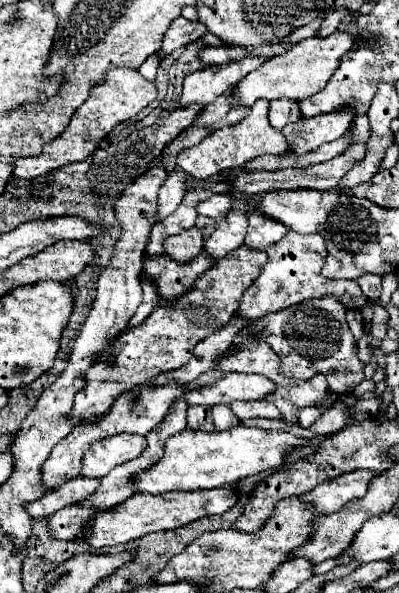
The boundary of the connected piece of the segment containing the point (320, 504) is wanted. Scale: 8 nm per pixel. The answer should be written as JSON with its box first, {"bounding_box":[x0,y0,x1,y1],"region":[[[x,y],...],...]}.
{"bounding_box":[303,470,377,514],"region":[[[357,470],[357,472],[343,474],[335,480],[319,484],[313,492],[305,494],[303,500],[311,504],[311,508],[319,514],[339,512],[349,500],[365,496],[367,486],[373,476],[377,476],[377,472],[369,472],[369,470]]]}

